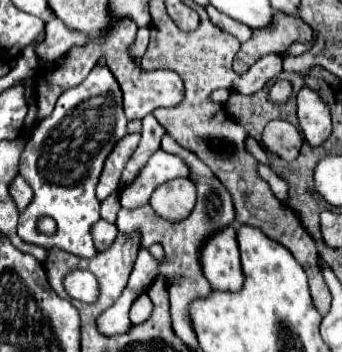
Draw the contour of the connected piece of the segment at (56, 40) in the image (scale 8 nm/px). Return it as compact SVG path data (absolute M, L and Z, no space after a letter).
M53 19L45 27L45 39L36 47L37 57L45 61L55 61L59 55L65 55L69 47L87 43L87 37L75 31L67 31L67 27Z

